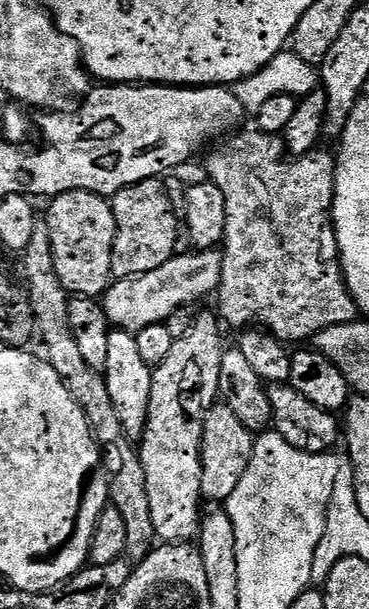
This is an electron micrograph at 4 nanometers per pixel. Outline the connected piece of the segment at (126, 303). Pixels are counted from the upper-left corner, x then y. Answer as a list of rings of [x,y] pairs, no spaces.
[[[215,248],[189,253],[179,253],[147,274],[117,279],[100,302],[111,327],[137,332],[157,322],[170,320],[181,306],[188,305],[193,298],[206,298],[209,294],[211,297],[217,291],[222,275],[222,251]]]

